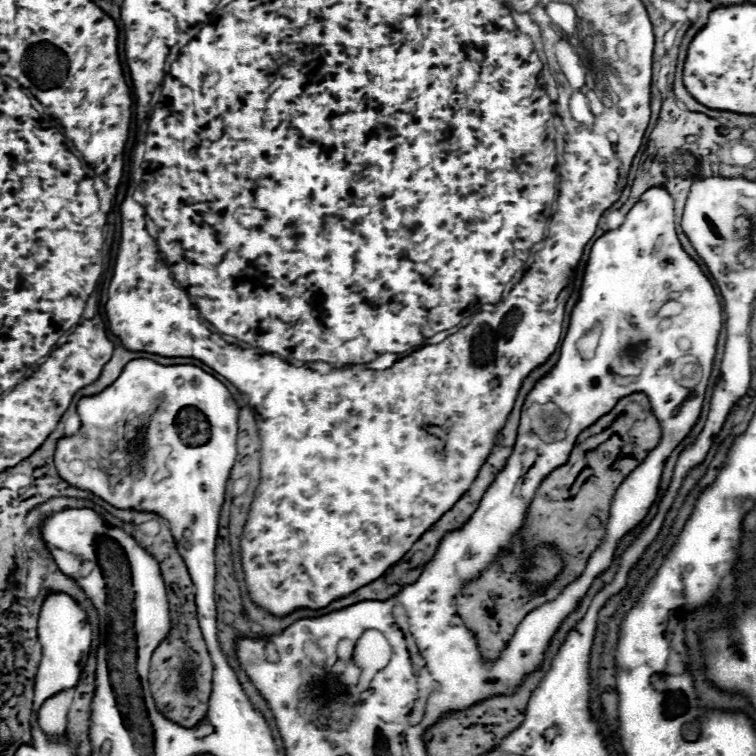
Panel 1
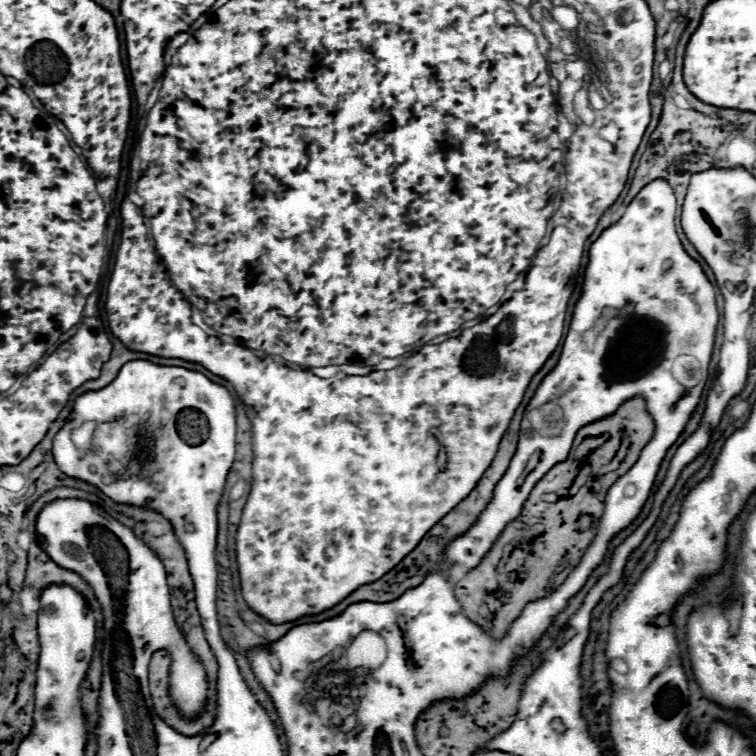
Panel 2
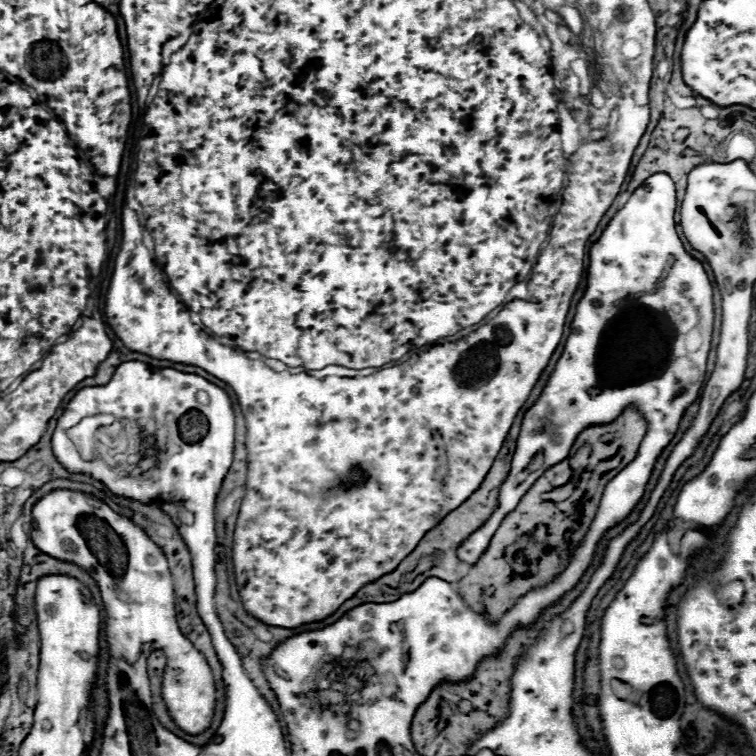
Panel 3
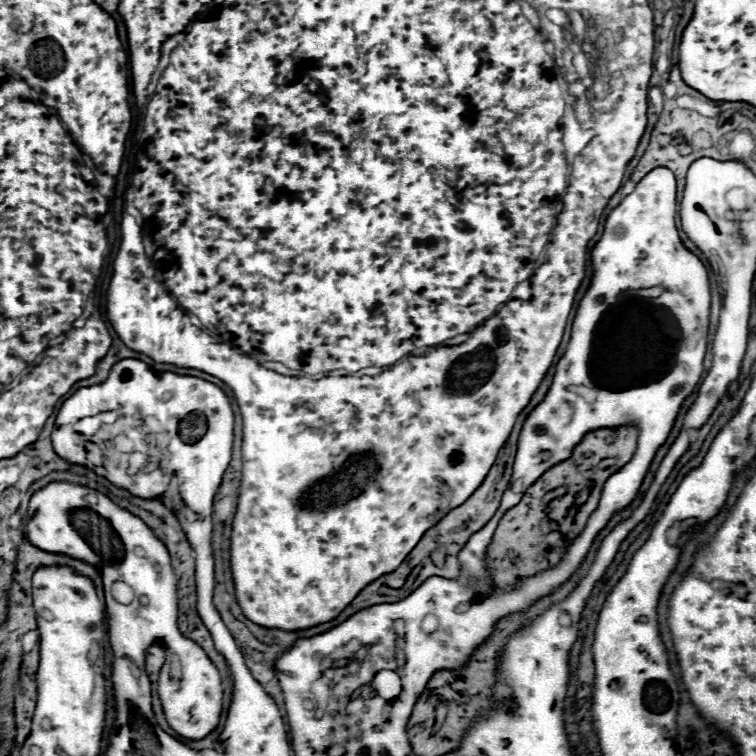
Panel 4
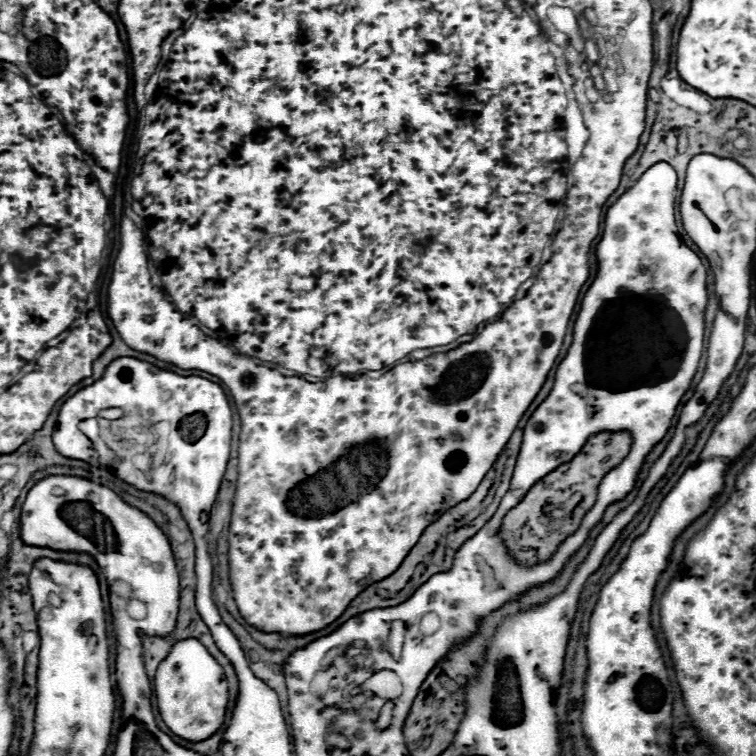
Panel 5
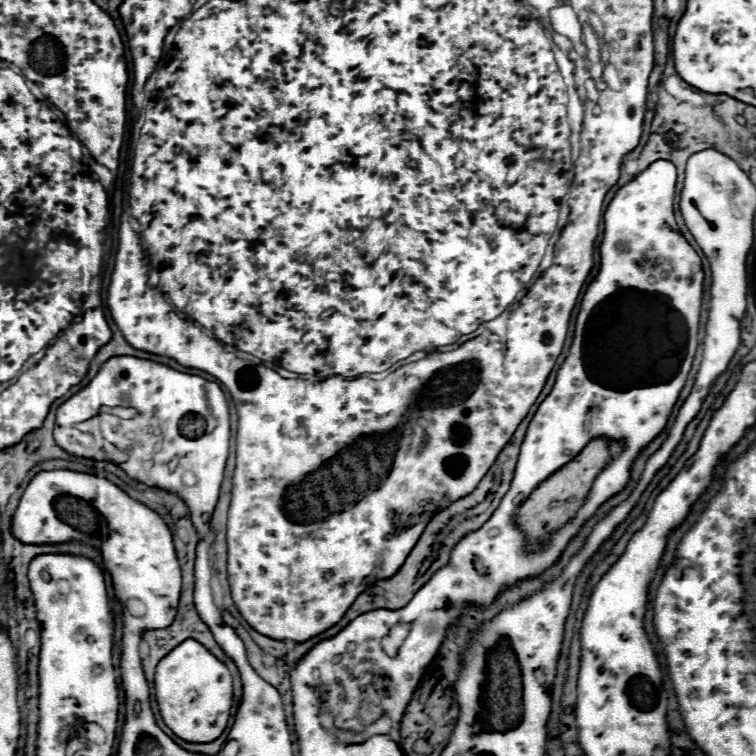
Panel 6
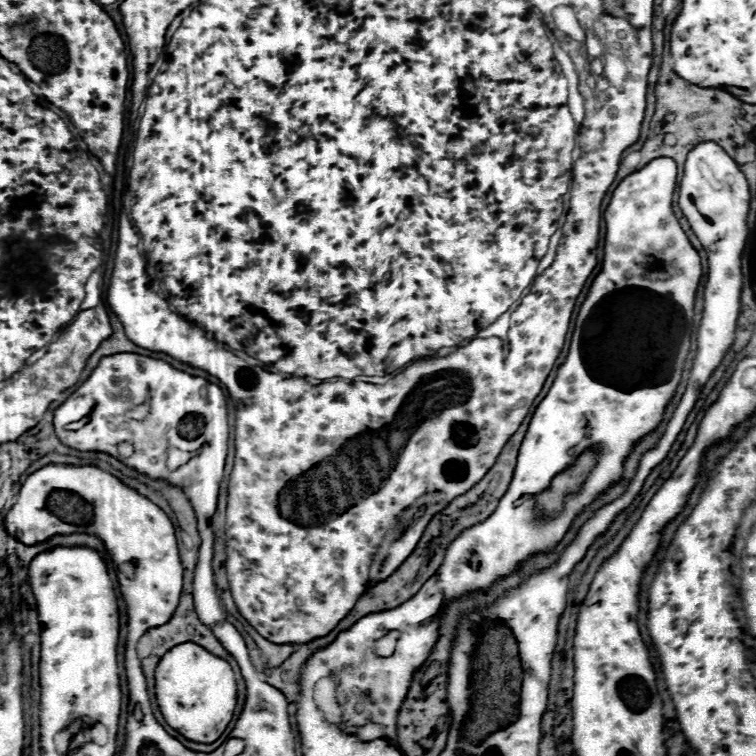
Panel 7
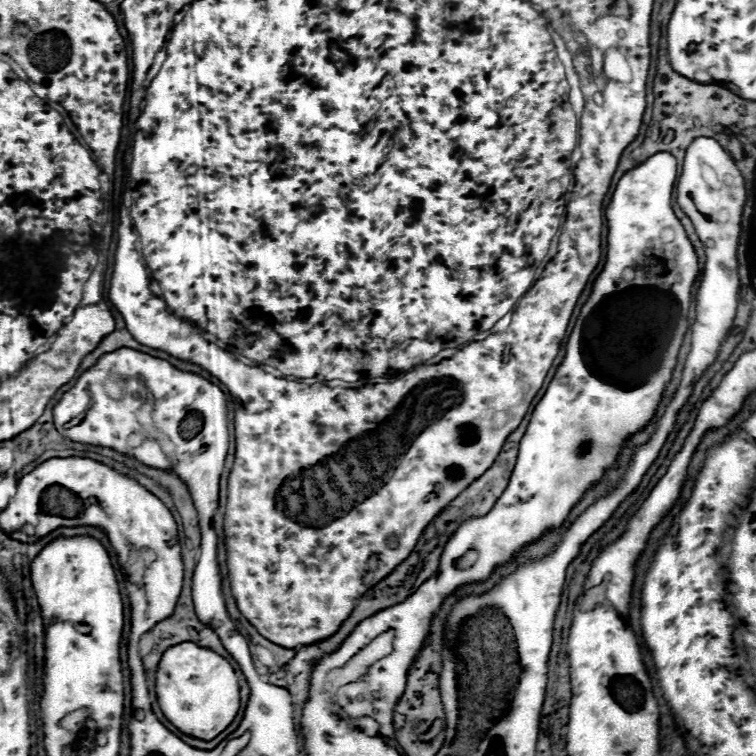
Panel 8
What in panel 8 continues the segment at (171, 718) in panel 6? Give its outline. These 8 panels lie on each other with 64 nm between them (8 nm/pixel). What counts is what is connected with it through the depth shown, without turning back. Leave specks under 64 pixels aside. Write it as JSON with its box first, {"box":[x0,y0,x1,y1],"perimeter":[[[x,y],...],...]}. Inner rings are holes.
{"box":[156,642,240,740],"perimeter":[[[183,642],[168,648],[168,663],[162,656],[156,674],[156,696],[164,716],[182,732],[212,740],[230,726],[240,708],[240,688],[234,668],[210,648]]]}

